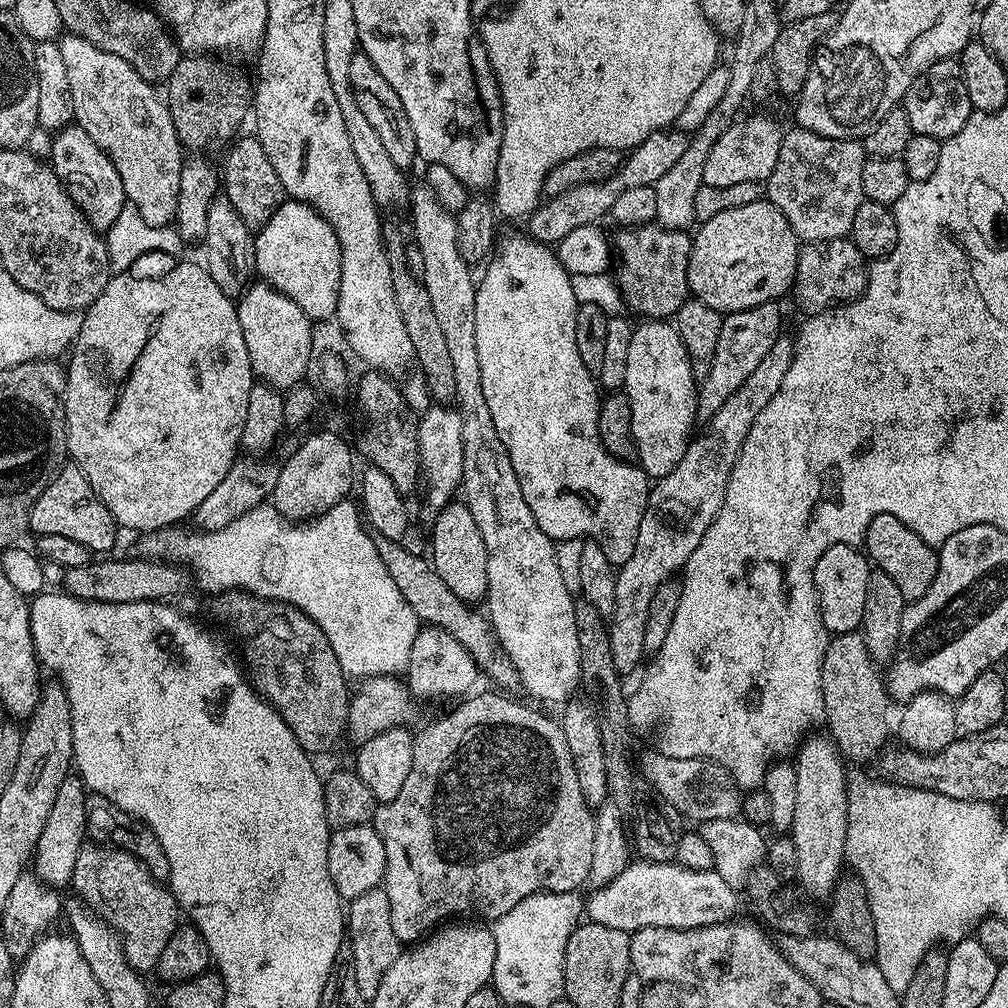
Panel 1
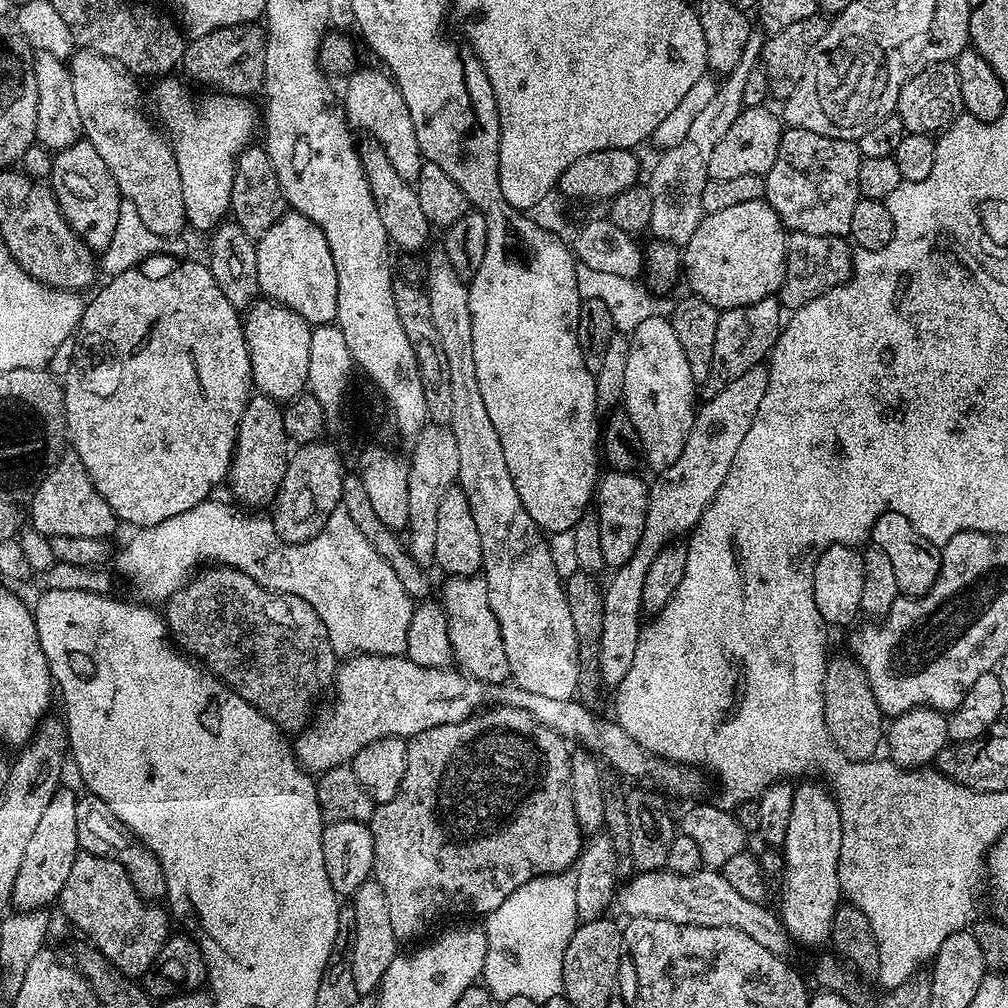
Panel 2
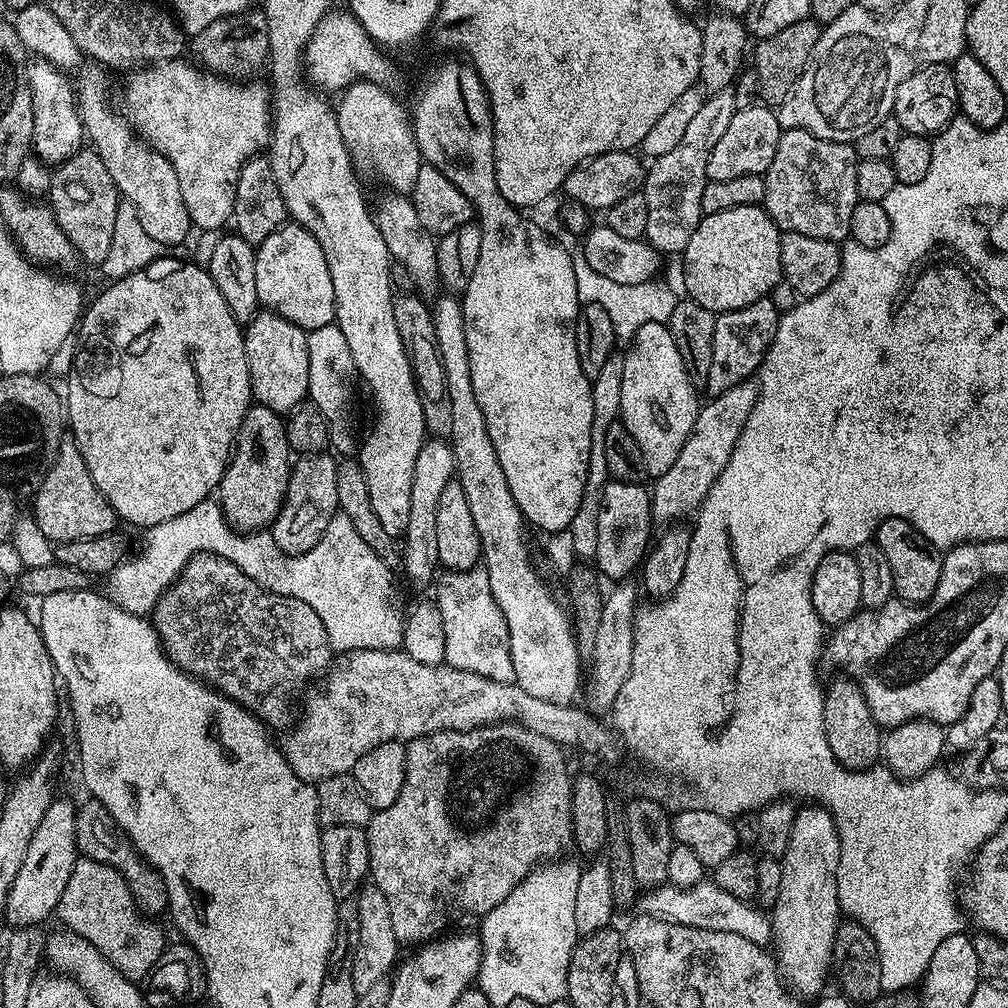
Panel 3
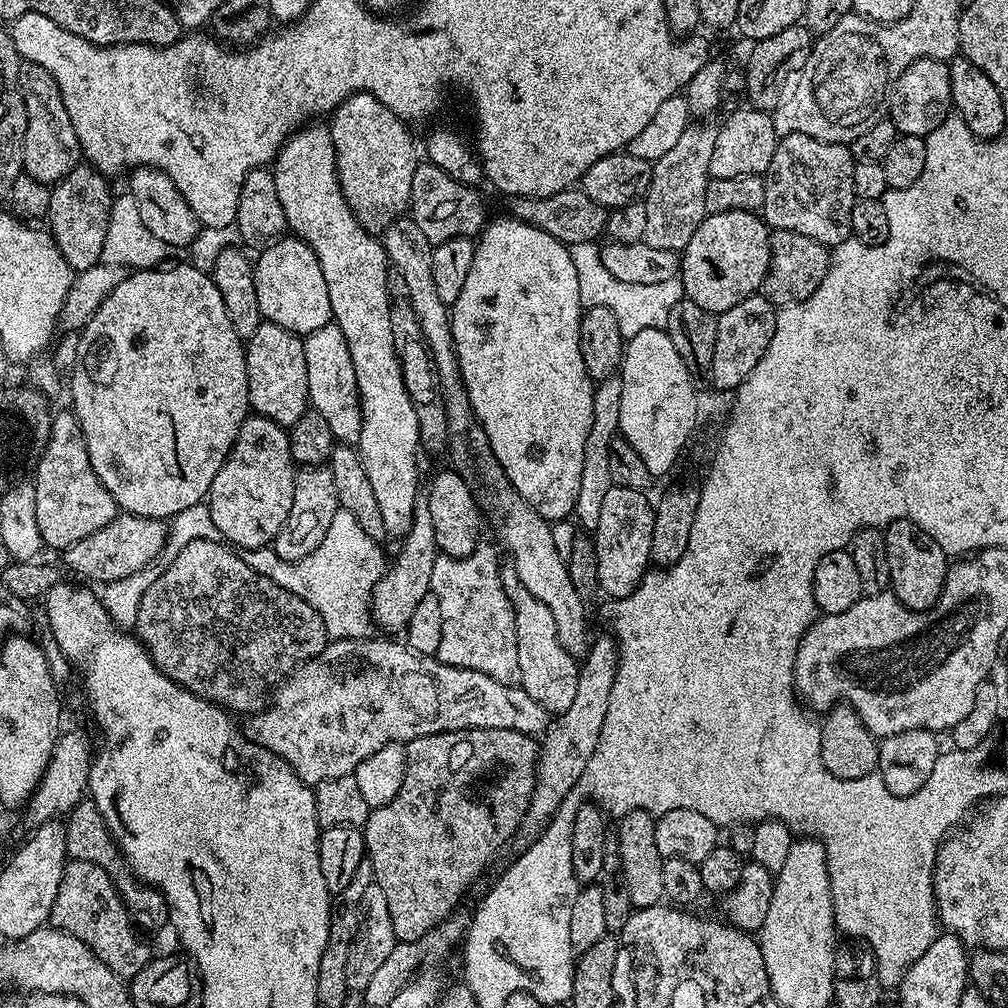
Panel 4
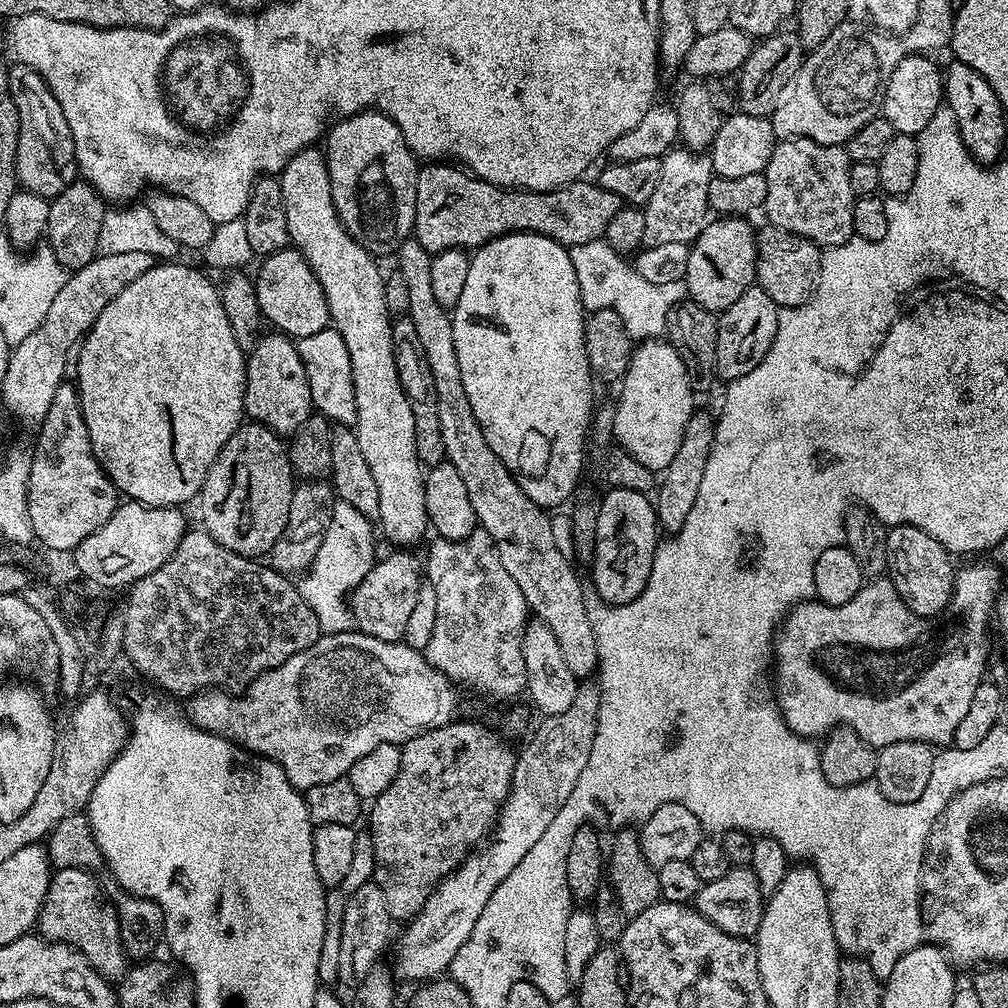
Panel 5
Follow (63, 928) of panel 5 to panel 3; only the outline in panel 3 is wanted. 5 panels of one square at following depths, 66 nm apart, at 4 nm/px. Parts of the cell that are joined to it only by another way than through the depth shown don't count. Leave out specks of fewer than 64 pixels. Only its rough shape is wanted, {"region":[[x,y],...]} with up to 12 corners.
{"region":[[77,859],[55,915],[130,981],[166,951],[128,884]]}

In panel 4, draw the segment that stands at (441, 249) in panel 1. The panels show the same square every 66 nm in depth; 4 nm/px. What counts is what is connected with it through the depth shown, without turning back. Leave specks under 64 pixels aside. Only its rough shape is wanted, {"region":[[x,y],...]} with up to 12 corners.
{"region":[[511,566],[519,687],[559,714],[574,706],[580,669],[562,650],[554,614]]}

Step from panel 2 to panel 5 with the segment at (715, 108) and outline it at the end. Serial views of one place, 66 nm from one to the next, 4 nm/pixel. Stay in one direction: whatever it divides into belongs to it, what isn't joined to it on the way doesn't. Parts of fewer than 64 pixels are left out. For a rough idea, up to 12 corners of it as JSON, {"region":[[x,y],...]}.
{"region":[[673,147],[643,205],[645,245],[691,245],[710,219],[711,155]]}

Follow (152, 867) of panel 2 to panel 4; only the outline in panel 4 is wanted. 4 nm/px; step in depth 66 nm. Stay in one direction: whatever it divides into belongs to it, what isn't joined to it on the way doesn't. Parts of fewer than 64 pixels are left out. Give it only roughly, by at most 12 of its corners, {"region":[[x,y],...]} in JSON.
{"region":[[85,798],[64,829],[64,851],[108,872],[137,929],[169,923],[163,891],[136,884],[104,825]]}

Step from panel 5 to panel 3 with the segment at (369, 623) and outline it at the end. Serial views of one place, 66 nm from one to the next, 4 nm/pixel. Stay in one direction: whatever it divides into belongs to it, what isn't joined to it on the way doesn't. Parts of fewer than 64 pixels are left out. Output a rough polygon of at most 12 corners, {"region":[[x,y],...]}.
{"region":[[444,438],[425,439],[414,462],[404,572],[429,587],[438,558],[438,494],[455,476]]}

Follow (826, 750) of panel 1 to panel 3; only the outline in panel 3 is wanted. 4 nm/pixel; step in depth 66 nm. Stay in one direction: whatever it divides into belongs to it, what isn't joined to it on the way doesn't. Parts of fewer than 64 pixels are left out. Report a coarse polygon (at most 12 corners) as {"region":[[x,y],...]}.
{"region":[[804,806],[770,909],[776,967],[797,997],[830,980],[840,839]]}

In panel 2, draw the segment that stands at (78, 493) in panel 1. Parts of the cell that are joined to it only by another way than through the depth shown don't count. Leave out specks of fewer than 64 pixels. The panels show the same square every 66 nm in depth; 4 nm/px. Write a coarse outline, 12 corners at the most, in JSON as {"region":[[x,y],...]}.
{"region":[[71,450],[31,493],[49,538],[95,540],[118,527]]}

